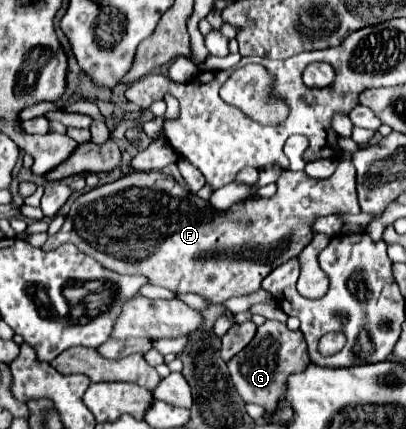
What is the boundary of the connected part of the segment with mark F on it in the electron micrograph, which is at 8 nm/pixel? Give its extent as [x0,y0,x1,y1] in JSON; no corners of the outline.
[43,159,359,303]

